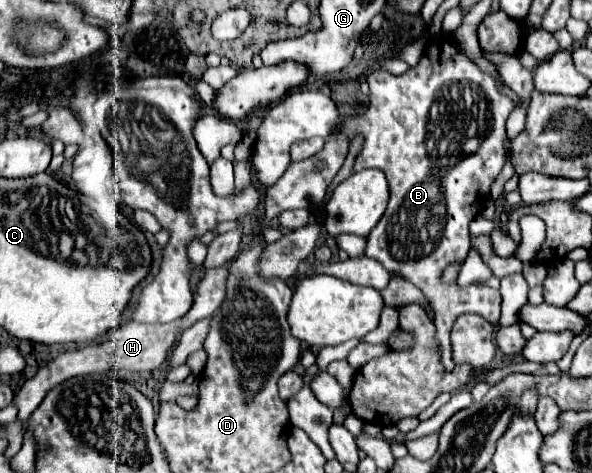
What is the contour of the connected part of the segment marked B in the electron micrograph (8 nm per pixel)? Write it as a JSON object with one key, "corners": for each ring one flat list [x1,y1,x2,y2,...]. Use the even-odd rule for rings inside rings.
{"corners":[[438,36,438,44,430,44,426,54,420,58,418,66,416,68,410,68,408,72,396,76,396,74,390,74,386,70,374,70,370,76,368,76,368,84,370,84,370,106,364,110,364,112,358,112,354,114,352,118,348,118,342,126,342,132,352,138,356,132,364,134,364,148,360,152,360,156,356,158,354,162,354,170,362,170,362,168,380,168,386,178,388,178,388,184,390,184,390,202,388,202,388,208,384,212,384,216,380,218,378,226,374,226,374,230,366,236,366,250,364,254,370,256,370,258,376,258,384,268,388,268,392,274,400,274,402,278,410,280,414,286,418,286,424,296,428,298,428,302,432,304,434,312,436,312,436,320,434,320,434,326,436,326,436,342,438,342,438,350,440,350,440,362,442,366,446,366,446,370,454,370,454,362,448,360,448,352,450,352,450,330,452,330,452,324,456,322,456,318,460,314,478,314,482,318,486,318,490,324,498,324,498,318,500,318,500,294,498,290,490,290,486,286,468,286,466,290,458,288,458,286,442,286,440,284,440,272,444,270,444,266,452,260,464,260,470,252,470,230,468,230,468,224,474,220,474,216,484,208,484,204,488,202,488,196,490,196,490,186,492,182,496,180,498,172,502,170,504,162,506,162,506,150,504,150,504,140,506,140,506,118,508,114,512,112,514,104,510,98,502,96,498,90,496,90,496,82,494,78,490,78,488,74,480,72,478,66,474,62,470,62,456,46,450,38,444,38,444,36]]}

